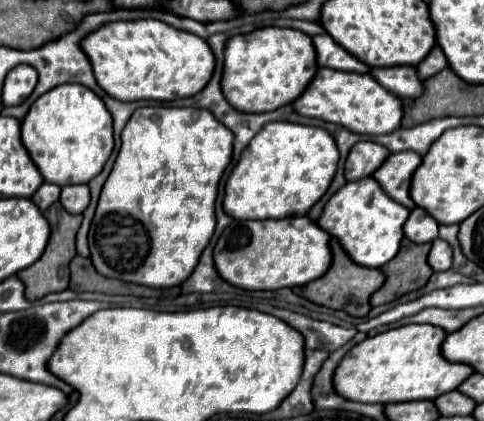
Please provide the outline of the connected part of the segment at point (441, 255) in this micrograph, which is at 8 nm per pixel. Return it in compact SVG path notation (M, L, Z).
M433 240L431 244L431 252L429 252L429 266L435 270L435 272L441 272L441 270L449 270L451 268L451 260L453 260L453 252L451 252L451 246L449 242L445 240Z

